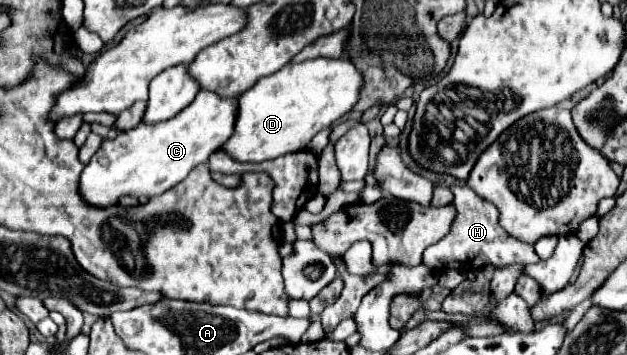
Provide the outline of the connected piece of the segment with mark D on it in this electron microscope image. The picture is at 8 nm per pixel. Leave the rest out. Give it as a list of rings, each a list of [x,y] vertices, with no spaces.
[[[348,56],[342,58],[314,58],[300,64],[286,64],[282,70],[278,70],[272,76],[260,78],[248,92],[244,92],[238,98],[238,122],[234,128],[234,134],[230,140],[222,146],[232,152],[238,160],[246,162],[260,162],[260,160],[272,160],[276,156],[284,156],[284,152],[296,152],[300,148],[306,148],[308,142],[326,126],[338,122],[346,114],[352,112],[354,104],[360,98],[360,90],[364,86],[362,72],[350,62]]]

